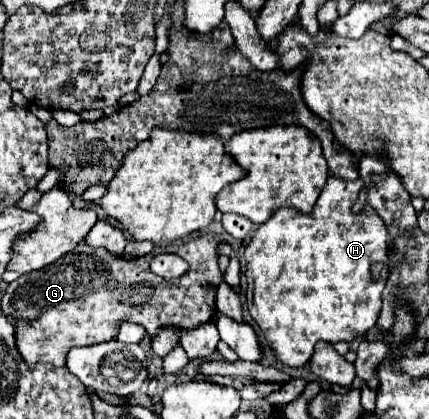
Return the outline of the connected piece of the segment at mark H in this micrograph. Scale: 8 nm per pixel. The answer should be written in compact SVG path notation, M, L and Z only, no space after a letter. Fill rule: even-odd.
M329 177L313 211L301 213L297 209L277 209L263 225L259 225L245 247L247 259L247 307L253 321L263 331L265 339L273 347L277 359L289 367L303 367L313 355L313 347L319 339L327 343L353 341L355 337L365 337L369 329L375 327L381 309L381 291L387 279L387 225L381 217L365 205L363 211L353 213L351 205L363 187L361 179L347 181L339 177ZM383 263L381 279L373 279L371 265Z

